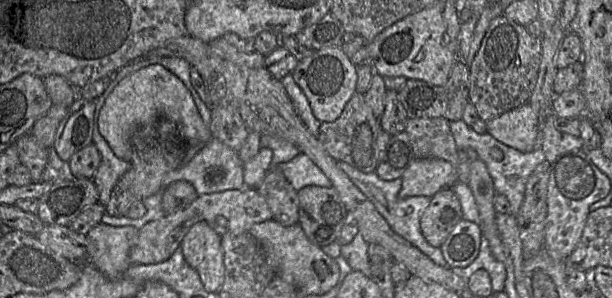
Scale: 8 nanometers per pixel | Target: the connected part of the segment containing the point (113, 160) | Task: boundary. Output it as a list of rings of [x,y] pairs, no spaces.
[[[94,127],[93,143],[101,155],[101,162],[92,180],[98,190],[98,202],[106,205],[115,184],[128,170],[130,161],[123,160],[113,153],[108,143],[98,133],[97,127]]]

